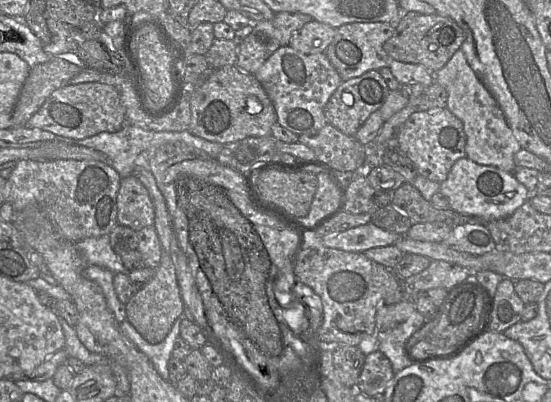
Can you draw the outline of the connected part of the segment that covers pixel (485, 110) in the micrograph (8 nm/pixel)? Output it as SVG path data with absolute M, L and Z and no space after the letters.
M461 49L434 75L434 81L447 92L448 110L462 123L466 135L466 157L477 164L495 166L513 173L515 154L521 146L508 126L502 110L468 64Z

